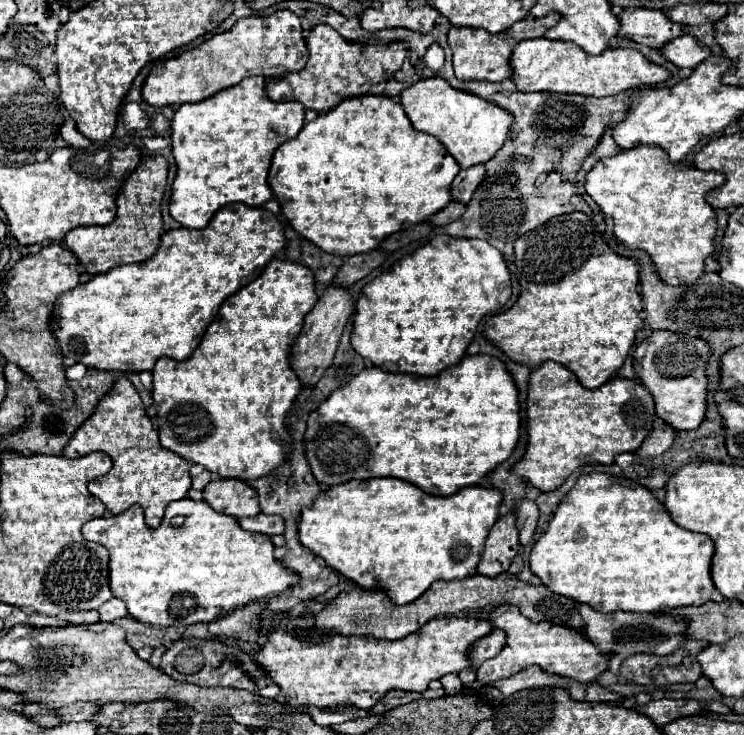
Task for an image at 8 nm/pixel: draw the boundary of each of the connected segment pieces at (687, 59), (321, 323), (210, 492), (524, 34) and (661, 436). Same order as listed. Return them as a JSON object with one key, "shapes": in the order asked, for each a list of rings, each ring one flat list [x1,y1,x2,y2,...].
{"shapes":[[[682,34,674,38,672,42,664,44,660,48,666,60,670,60,678,68,696,68,700,62,704,62,710,56,710,50,690,34]],[[328,286,326,292,322,294,322,298,318,298,314,308,306,314,302,332,300,332,300,336,296,336,296,340,292,342,292,350,290,350,292,370,296,372,302,386,314,386,320,380,320,376,324,374,324,370,332,364,338,340,342,336,342,328,348,322,352,312,354,310,352,310,350,294,344,292,344,288]],[[214,480,204,488,204,500,220,514,234,518,256,516,260,512,256,492,242,480]],[[556,12,546,14,544,18,526,16,524,20,518,20,514,26,500,34,490,34,480,28,450,28,448,30,448,46,452,48,452,62,454,62,454,74,460,80,490,80,490,82,502,82,512,76,510,68,510,54,516,42,522,42,526,38,538,38,544,36,544,30,552,28,560,16]],[[662,424,660,428,656,428,656,430,642,442,642,446,640,446,634,454,640,456,640,458,660,456,660,454,664,454,664,452,672,446,672,440,674,440,672,428,668,428,666,424]]]}

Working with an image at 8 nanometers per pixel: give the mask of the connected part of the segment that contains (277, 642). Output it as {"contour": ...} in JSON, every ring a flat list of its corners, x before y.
{"contour":[[432,618,418,632,390,642,372,636,320,636,316,640,298,640,290,628,268,630,268,642,260,646,254,660,270,680,280,686,290,706,334,706,352,704,368,710,380,702,388,690,424,692,432,680,448,672,468,668,466,650,470,644,492,632,488,620,474,618]]}

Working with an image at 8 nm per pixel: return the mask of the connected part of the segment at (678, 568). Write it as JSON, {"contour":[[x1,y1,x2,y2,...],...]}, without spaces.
{"contour":[[590,472,590,474,582,474,576,482,576,486,562,498,562,502,558,504,550,524,548,524,548,530,538,538,538,542,532,546,532,552,530,552,530,570,542,580,542,584,556,592,556,594,562,594,562,596,568,596,580,604,588,604,590,608,598,610,598,612,618,612,618,610,624,610,624,612,652,612,652,614,664,614,664,612,672,612,676,608,682,608,682,606,702,606,706,602,720,602,724,600,724,596,716,590,716,586,712,584,710,580,710,558,714,554,714,544,710,540,710,536,706,534,698,534,698,532,690,532,690,530,684,530,680,528,678,524,672,522,670,514,666,512,666,508,652,496,652,492,644,486,640,486,638,482,634,480,628,480,628,478,620,478,620,476,610,476,610,474,604,474,604,472]]}

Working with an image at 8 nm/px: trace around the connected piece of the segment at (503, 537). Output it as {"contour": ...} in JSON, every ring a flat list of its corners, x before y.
{"contour":[[514,514,500,516,488,534,484,552,480,556,478,574,488,578,496,578,498,574,504,574,510,568,514,556,518,554,518,548,520,542,514,524]]}

